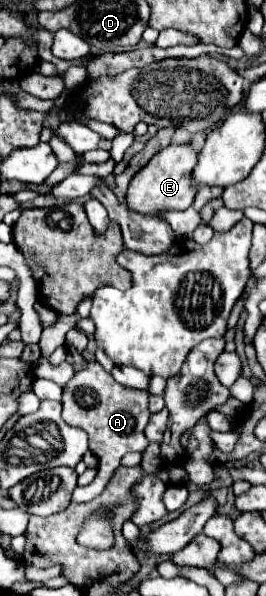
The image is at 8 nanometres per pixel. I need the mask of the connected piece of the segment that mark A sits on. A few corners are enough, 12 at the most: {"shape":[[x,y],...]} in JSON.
{"shape":[[89,361],[63,387],[63,419],[99,459],[95,499],[125,453],[149,445],[149,393]]}

